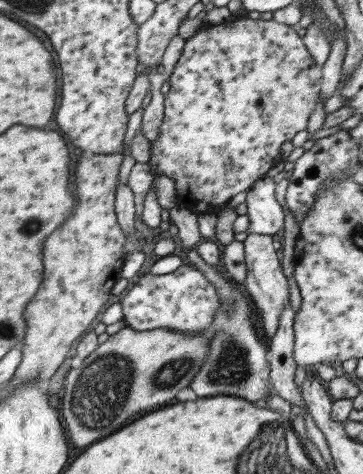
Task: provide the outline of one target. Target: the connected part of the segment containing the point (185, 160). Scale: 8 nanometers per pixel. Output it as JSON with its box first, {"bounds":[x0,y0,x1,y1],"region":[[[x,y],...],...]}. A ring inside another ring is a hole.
{"bounds":[149,16,322,214],"region":[[[248,16],[232,17],[222,24],[205,25],[192,37],[185,40],[181,56],[175,64],[170,76],[170,92],[165,95],[164,100],[164,121],[159,128],[158,142],[152,144],[149,164],[158,176],[167,176],[175,182],[176,194],[181,204],[195,214],[209,213],[222,210],[229,199],[244,190],[251,188],[252,184],[260,178],[264,178],[268,170],[281,159],[281,146],[285,142],[293,140],[294,135],[300,130],[308,128],[308,121],[317,100],[320,96],[322,81],[322,66],[316,64],[312,55],[308,52],[295,28],[280,24],[274,19],[250,19]]]}

